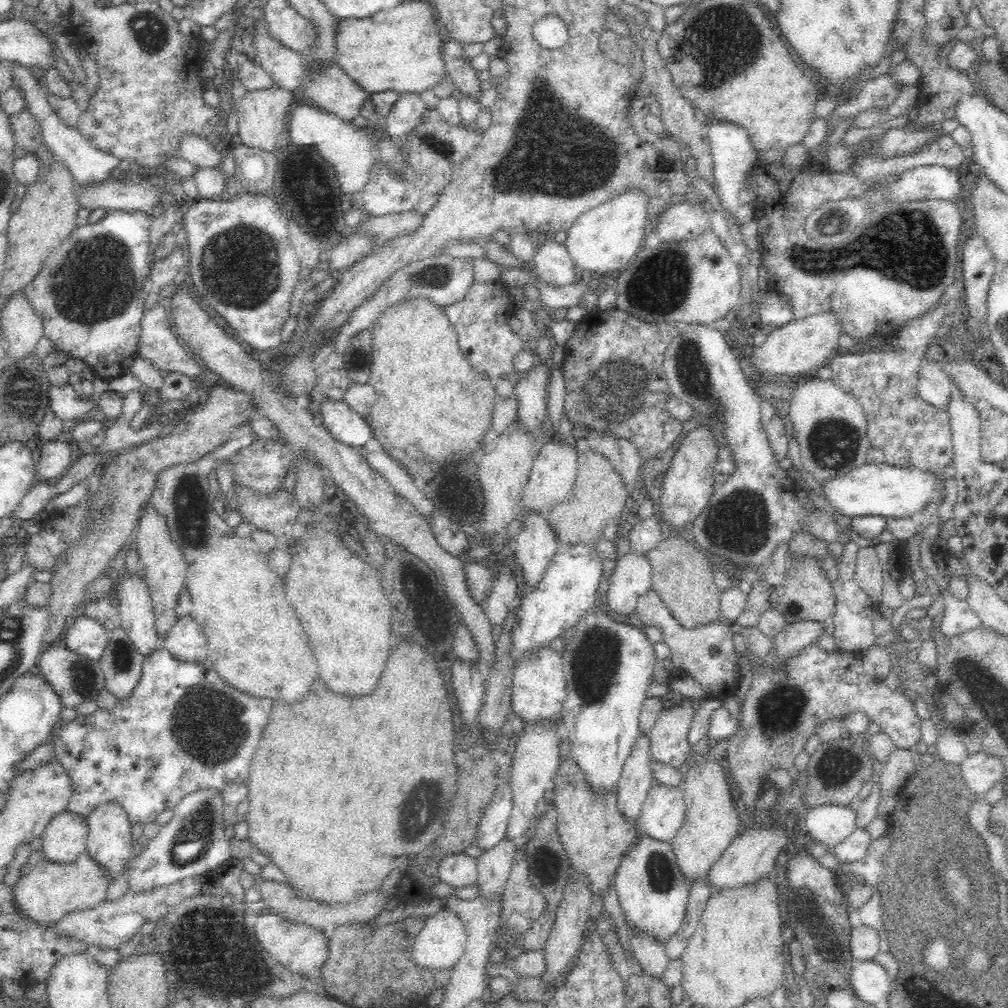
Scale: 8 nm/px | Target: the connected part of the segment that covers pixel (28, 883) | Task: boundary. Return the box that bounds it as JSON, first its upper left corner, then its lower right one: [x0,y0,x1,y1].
[15,849,114,920]

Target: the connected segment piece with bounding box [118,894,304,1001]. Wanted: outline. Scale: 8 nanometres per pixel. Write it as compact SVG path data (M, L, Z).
M204 894L184 899L171 906L152 933L137 932L130 941L119 946L122 952L161 952L167 970L167 982L184 996L242 996L254 1000L264 994L287 994L303 988L300 975L280 964L262 947L253 926L244 922L243 912L225 906L222 896Z

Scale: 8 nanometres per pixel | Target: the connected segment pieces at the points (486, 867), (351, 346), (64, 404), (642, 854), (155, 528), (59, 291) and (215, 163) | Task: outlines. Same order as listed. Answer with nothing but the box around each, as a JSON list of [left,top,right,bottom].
[[477,835,516,894],[343,330,371,383],[49,386,107,423],[614,831,693,942],[135,504,188,643],[24,211,154,380],[181,137,223,169]]

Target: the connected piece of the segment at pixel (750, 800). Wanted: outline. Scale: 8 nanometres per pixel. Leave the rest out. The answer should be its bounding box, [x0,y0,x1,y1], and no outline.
[727,624,922,811]

